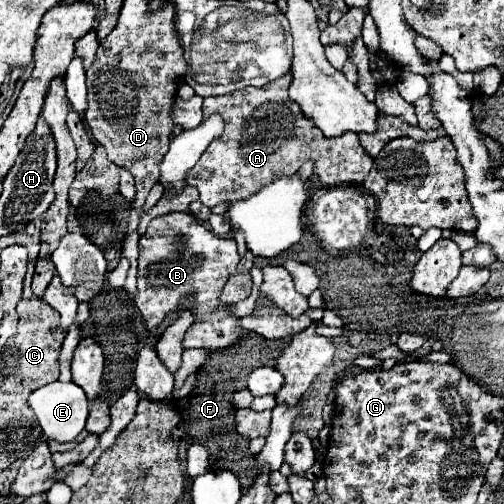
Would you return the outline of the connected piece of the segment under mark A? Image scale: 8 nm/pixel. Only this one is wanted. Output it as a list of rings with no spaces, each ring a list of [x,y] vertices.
[[[287,73],[265,85],[265,89],[247,87],[243,93],[203,99],[205,117],[221,113],[225,119],[223,135],[209,145],[199,163],[187,175],[187,185],[199,189],[199,201],[203,205],[215,207],[219,203],[245,199],[259,191],[259,187],[271,183],[279,173],[293,175],[309,159],[315,161],[315,175],[323,185],[363,183],[373,167],[373,159],[363,151],[359,137],[355,133],[345,133],[337,139],[329,139],[315,129],[311,119],[305,119],[301,109],[287,99],[289,81]]]

